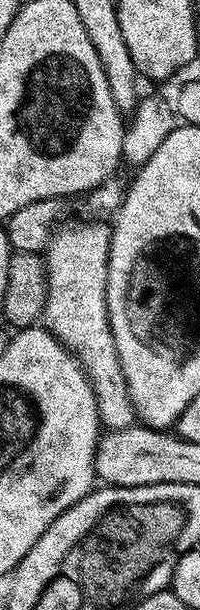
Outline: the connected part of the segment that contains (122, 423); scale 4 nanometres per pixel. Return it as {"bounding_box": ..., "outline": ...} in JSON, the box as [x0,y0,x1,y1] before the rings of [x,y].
{"bounding_box":[42,220,136,431],"outline":[[[106,220],[81,221],[70,223],[67,221],[65,224],[59,225],[50,239],[49,246],[44,251],[48,296],[46,297],[46,307],[42,313],[42,322],[45,329],[49,330],[54,339],[61,342],[62,347],[69,350],[78,359],[82,369],[86,371],[86,376],[89,378],[96,396],[99,423],[107,431],[127,430],[129,426],[135,425],[136,415],[128,392],[128,384],[124,380],[124,370],[120,368],[120,356],[116,352],[116,344],[110,331],[110,317],[106,311],[106,285],[108,284],[112,226]]]}

